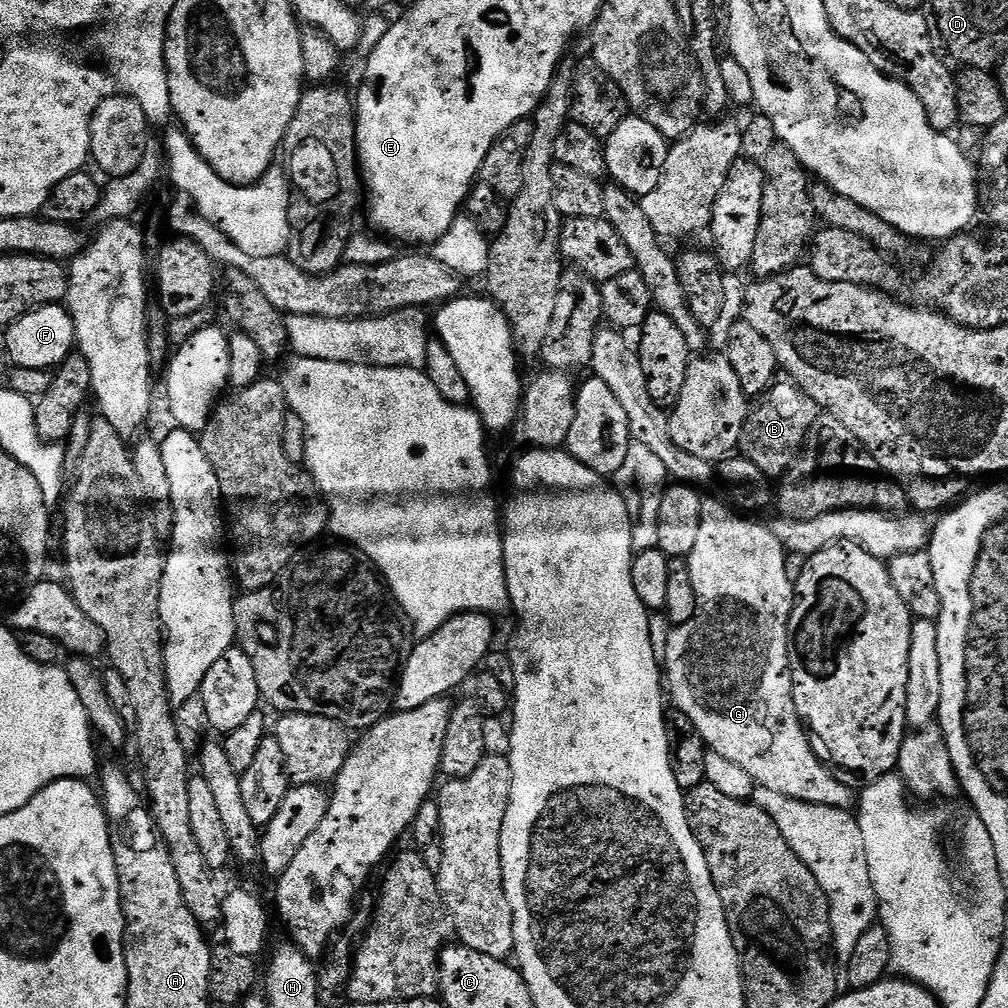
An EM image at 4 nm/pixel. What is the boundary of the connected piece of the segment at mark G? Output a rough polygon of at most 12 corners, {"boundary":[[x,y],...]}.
{"boundary":[[702,499],[666,692],[777,797],[851,809],[792,697],[771,527]]}

